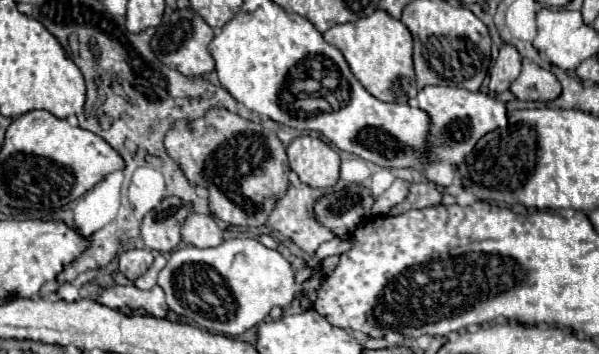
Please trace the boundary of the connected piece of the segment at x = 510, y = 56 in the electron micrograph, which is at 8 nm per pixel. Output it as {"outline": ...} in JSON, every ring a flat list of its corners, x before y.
{"outline":[[504,43,500,47,494,67,490,69,490,91,492,93,506,91,510,87,510,83,518,77,520,65,522,65,522,57,520,57,518,49,510,43]]}

